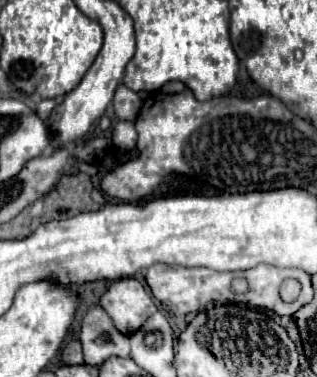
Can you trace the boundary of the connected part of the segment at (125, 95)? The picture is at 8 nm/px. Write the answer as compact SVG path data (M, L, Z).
M119 84L117 92L115 92L115 98L113 98L113 106L115 106L115 114L119 120L129 120L129 122L135 122L139 112L141 112L141 98L137 96L137 92L125 88L123 84Z

